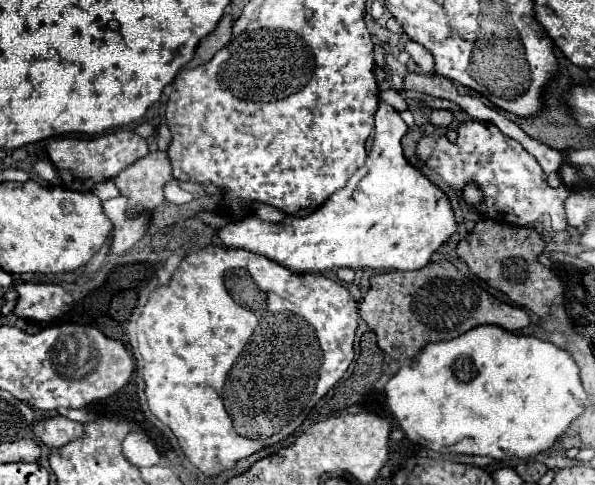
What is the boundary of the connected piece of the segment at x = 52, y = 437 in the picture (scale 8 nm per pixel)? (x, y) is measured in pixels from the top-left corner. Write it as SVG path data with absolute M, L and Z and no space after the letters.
M55 415L49 419L41 419L33 431L41 439L41 443L53 449L71 443L71 439L79 439L83 435L83 423L69 421L61 415Z

